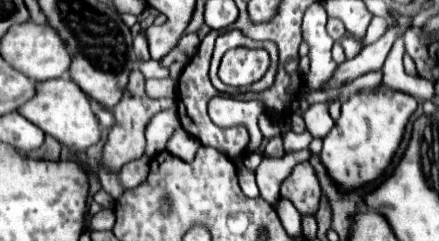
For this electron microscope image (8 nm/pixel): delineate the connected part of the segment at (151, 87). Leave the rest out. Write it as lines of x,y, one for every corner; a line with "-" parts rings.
172,78
146,80
146,94
150,98
176,98
176,82

